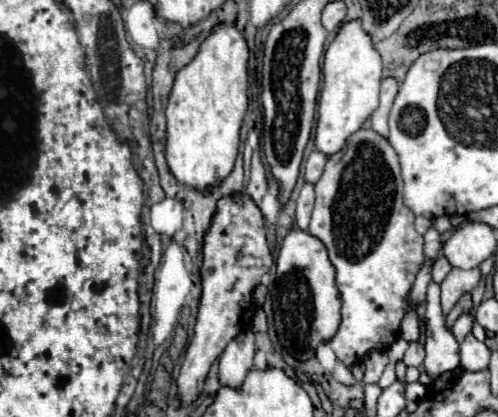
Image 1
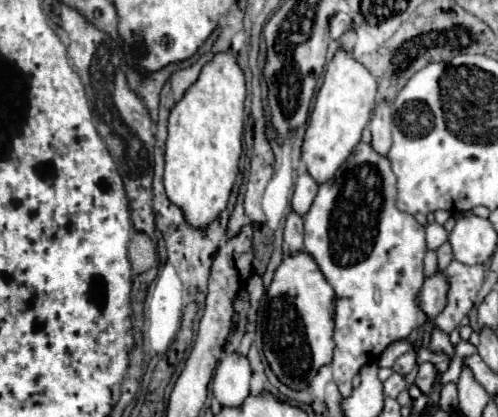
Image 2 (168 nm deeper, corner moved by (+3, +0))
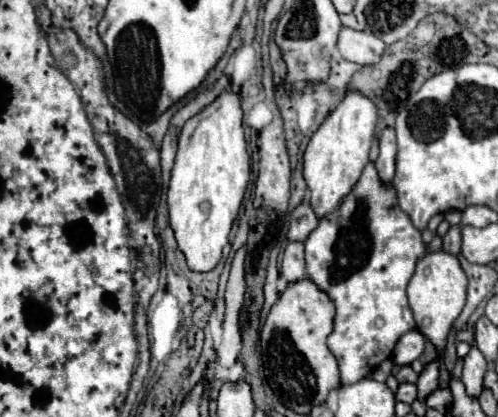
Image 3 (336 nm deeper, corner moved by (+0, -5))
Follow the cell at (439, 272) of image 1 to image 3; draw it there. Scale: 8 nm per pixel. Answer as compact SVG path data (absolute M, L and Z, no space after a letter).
M455 225L447 231L447 235L443 237L443 249L449 251L451 255L459 255L459 251L461 251L461 225Z

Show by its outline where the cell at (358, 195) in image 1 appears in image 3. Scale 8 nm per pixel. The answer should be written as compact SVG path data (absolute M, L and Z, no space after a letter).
M367 163L351 195L343 199L337 211L323 217L317 229L305 241L307 277L321 291L325 291L335 305L335 319L333 319L335 327L327 339L327 347L339 363L341 385L357 383L359 379L367 377L379 363L391 357L399 337L415 329L405 289L415 271L415 263L421 255L425 255L425 243L421 239L421 231L415 229L411 219L399 209L393 185L383 183L377 175L375 165Z

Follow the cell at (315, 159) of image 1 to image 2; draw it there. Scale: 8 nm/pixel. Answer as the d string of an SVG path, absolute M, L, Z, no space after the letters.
M308 172L300 174L298 180L296 180L294 196L292 196L292 208L294 208L294 212L298 212L298 214L304 216L308 212L308 208L312 206L316 190L318 190L318 182Z

